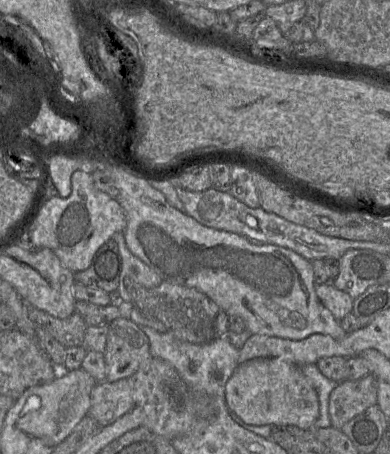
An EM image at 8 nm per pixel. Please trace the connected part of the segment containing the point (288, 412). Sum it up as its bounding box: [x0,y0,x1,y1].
[226,358,319,429]

